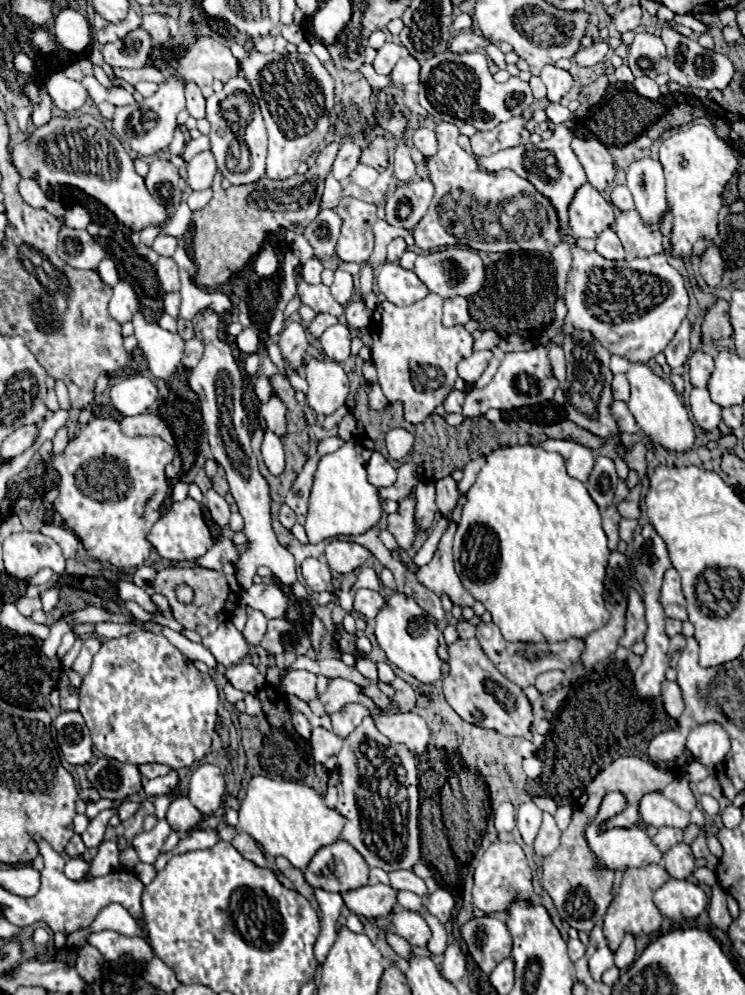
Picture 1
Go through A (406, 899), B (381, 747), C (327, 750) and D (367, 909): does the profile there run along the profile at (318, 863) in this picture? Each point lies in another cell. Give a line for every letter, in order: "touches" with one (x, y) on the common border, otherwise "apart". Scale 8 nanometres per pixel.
A: apart
B: touches (357, 851)
C: apart
D: touches (354, 888)

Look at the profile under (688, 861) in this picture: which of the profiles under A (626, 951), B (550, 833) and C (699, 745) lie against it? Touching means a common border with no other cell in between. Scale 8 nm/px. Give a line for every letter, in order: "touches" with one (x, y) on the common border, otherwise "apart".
A: apart
B: apart
C: apart

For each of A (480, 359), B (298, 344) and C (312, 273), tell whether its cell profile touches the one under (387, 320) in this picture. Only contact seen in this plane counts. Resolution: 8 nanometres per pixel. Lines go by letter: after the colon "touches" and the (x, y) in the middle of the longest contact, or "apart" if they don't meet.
A: touches (459, 361)
B: apart
C: apart

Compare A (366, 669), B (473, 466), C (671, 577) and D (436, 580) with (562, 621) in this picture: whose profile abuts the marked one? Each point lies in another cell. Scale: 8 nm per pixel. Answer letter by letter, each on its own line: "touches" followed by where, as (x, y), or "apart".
A: apart
B: touches (477, 475)
C: apart
D: touches (455, 569)

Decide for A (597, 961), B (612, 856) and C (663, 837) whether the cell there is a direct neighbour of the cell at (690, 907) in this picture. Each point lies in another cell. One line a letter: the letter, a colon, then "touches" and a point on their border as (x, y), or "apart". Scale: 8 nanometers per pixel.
A: apart
B: apart
C: apart

